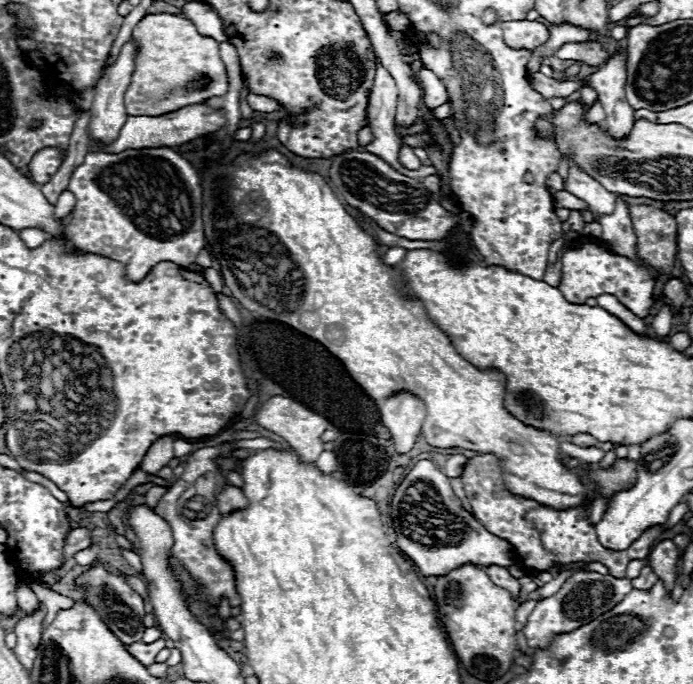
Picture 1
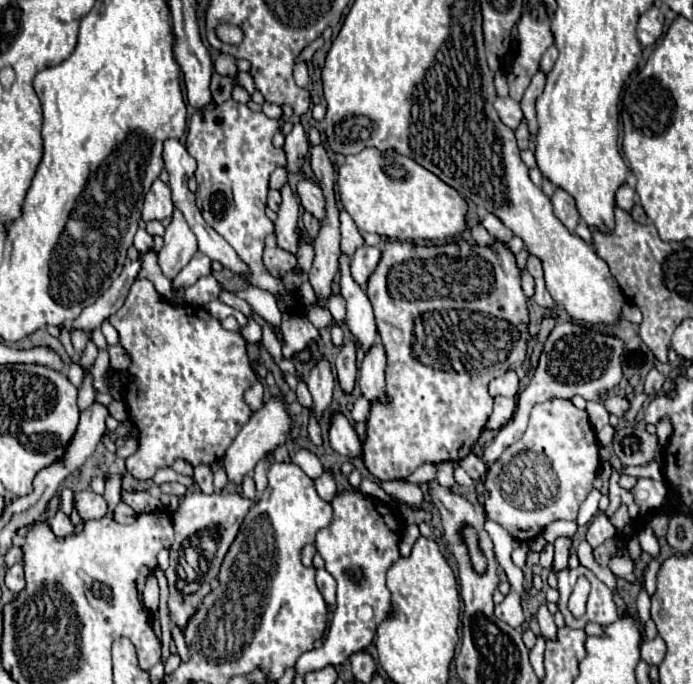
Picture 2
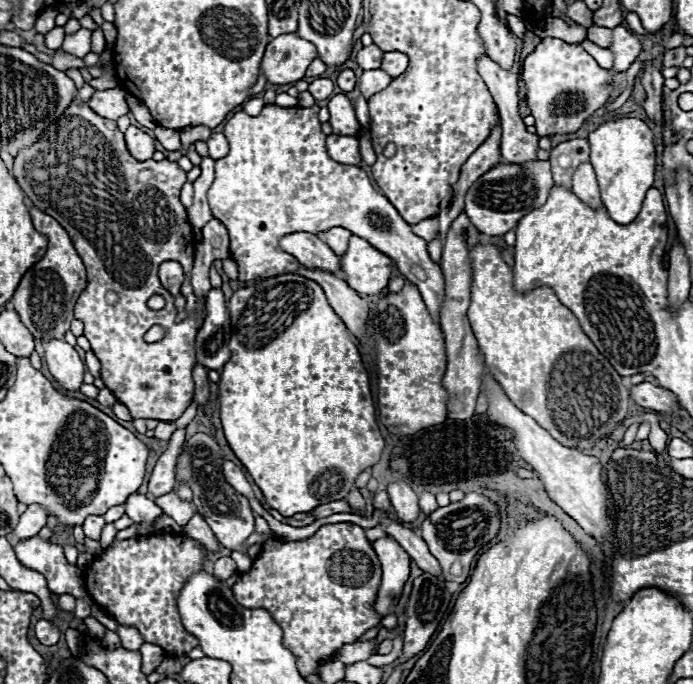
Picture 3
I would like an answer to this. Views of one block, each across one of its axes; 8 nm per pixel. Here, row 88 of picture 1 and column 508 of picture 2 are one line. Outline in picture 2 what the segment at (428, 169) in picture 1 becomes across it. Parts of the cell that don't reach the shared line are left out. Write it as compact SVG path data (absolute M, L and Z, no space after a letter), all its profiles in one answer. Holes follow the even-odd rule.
M514 370L506 372L502 378L490 382L490 396L510 396L514 398L518 392L518 376Z

